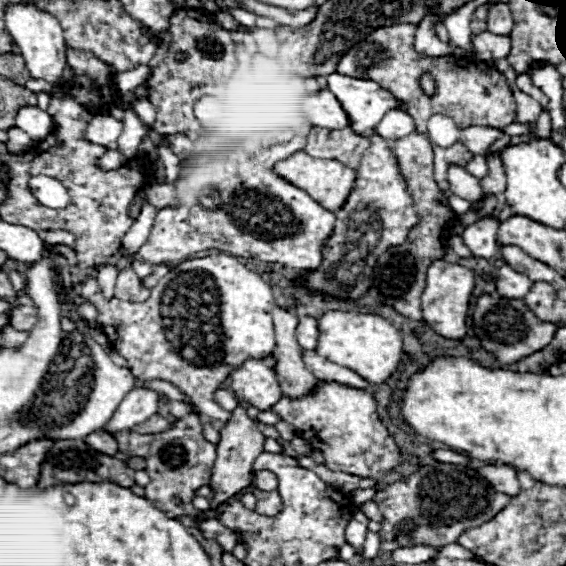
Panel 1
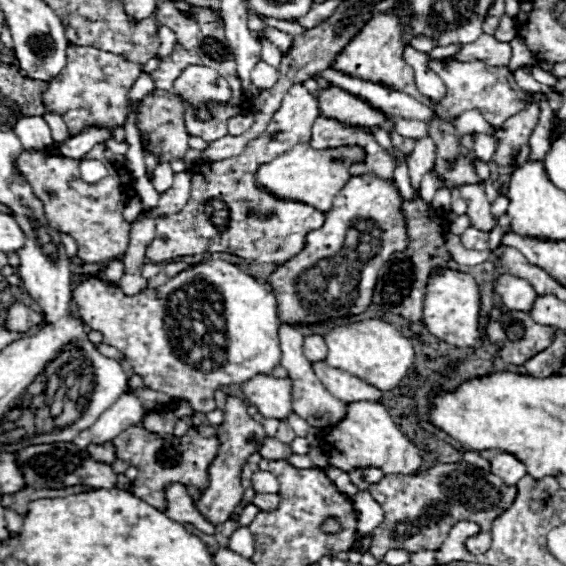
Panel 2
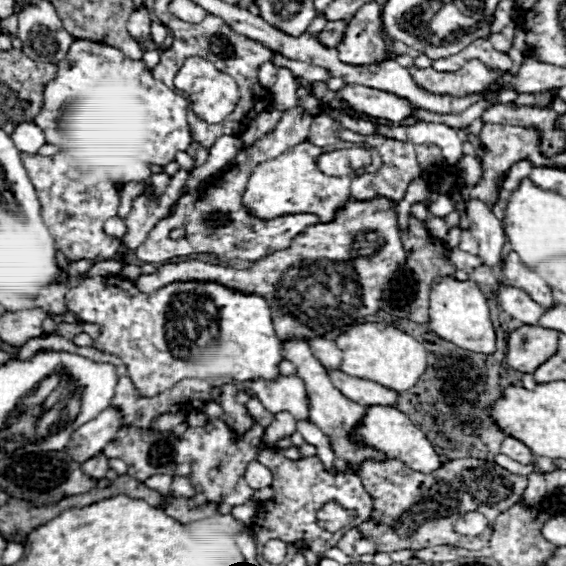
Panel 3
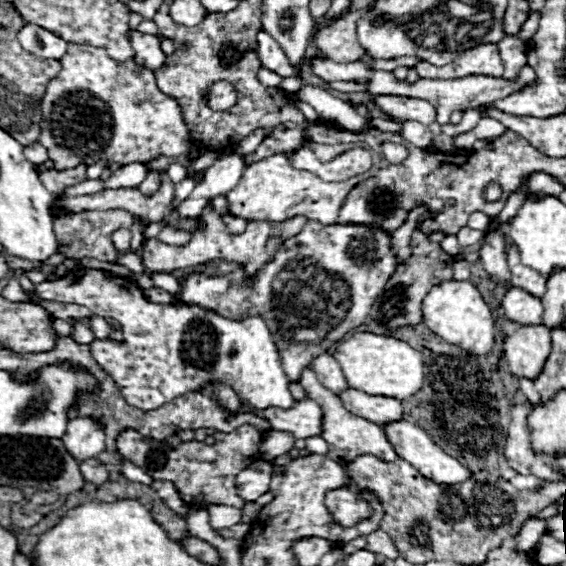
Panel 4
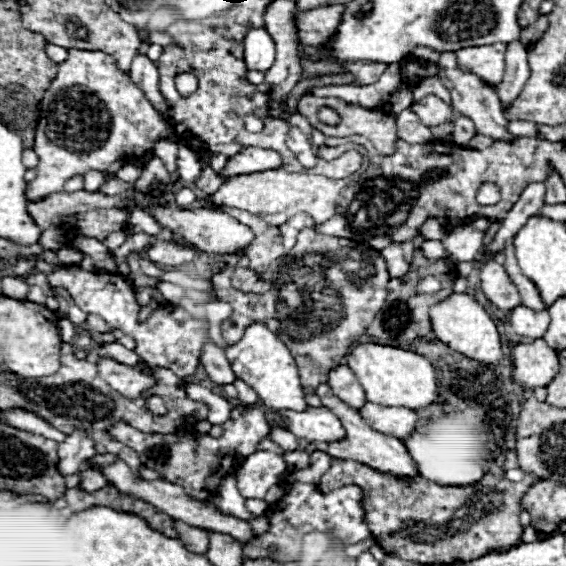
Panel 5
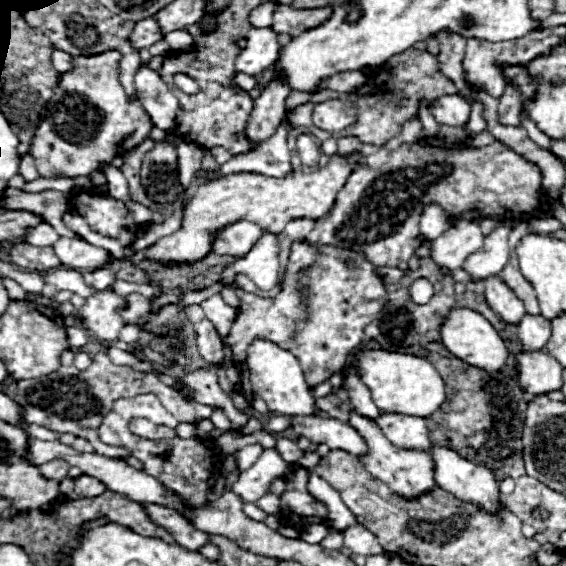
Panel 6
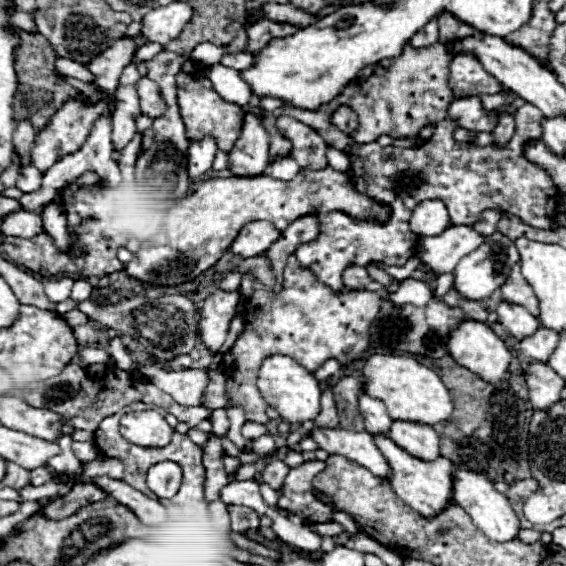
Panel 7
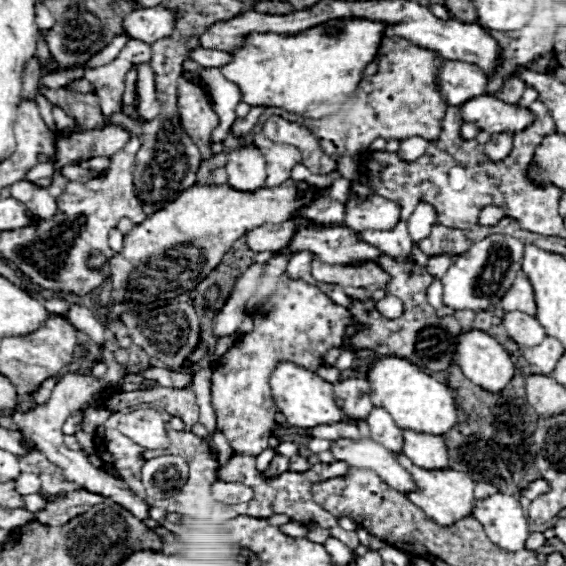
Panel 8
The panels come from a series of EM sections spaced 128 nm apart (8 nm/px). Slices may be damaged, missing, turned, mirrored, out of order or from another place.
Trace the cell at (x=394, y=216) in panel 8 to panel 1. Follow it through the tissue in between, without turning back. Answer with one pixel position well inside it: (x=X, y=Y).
(x=329, y=183)

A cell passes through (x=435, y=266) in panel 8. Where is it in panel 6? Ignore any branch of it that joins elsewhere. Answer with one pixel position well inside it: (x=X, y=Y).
(x=450, y=251)

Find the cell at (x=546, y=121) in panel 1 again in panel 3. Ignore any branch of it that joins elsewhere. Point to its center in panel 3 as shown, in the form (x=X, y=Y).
(x=519, y=172)

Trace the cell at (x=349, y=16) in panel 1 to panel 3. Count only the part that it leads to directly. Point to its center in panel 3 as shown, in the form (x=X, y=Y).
(x=331, y=36)

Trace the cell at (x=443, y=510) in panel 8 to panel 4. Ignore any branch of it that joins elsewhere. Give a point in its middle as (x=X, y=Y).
(x=347, y=436)

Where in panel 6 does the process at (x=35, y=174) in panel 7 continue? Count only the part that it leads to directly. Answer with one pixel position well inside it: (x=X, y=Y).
(x=27, y=168)

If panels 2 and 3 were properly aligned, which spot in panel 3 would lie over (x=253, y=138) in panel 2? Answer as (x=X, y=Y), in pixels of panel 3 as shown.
(x=254, y=139)

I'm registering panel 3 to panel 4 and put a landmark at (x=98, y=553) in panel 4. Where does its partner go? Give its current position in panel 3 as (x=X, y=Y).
(x=94, y=559)

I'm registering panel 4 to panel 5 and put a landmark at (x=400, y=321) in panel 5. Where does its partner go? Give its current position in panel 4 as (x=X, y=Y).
(x=395, y=317)

